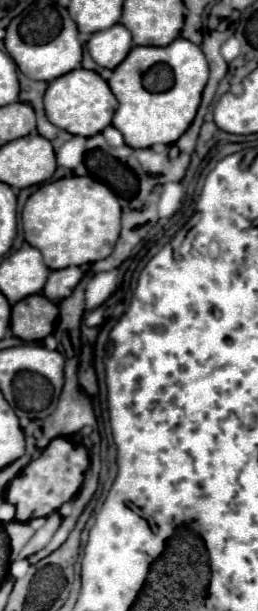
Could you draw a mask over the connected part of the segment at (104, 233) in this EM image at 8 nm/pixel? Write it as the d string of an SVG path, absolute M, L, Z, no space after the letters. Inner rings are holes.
M67 176L67 178L47 182L41 188L37 188L29 196L29 200L21 212L21 220L23 220L25 240L33 248L41 250L41 254L45 256L45 264L51 270L61 270L67 266L93 264L97 260L107 258L113 252L115 242L119 238L119 230L121 230L121 204L119 204L117 196L105 184L101 184L89 176Z

